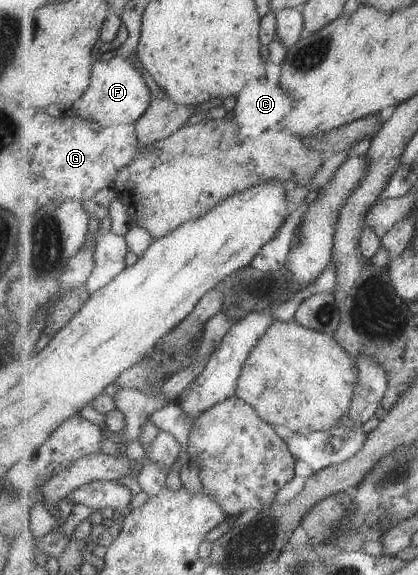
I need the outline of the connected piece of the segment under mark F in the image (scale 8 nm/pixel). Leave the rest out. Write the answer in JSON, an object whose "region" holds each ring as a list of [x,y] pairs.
{"region":[[[115,53],[96,58],[90,84],[71,109],[80,118],[102,123],[104,126],[135,124],[146,114],[152,100],[151,88],[148,88],[147,80],[144,80],[144,75],[138,67],[138,63]]]}

